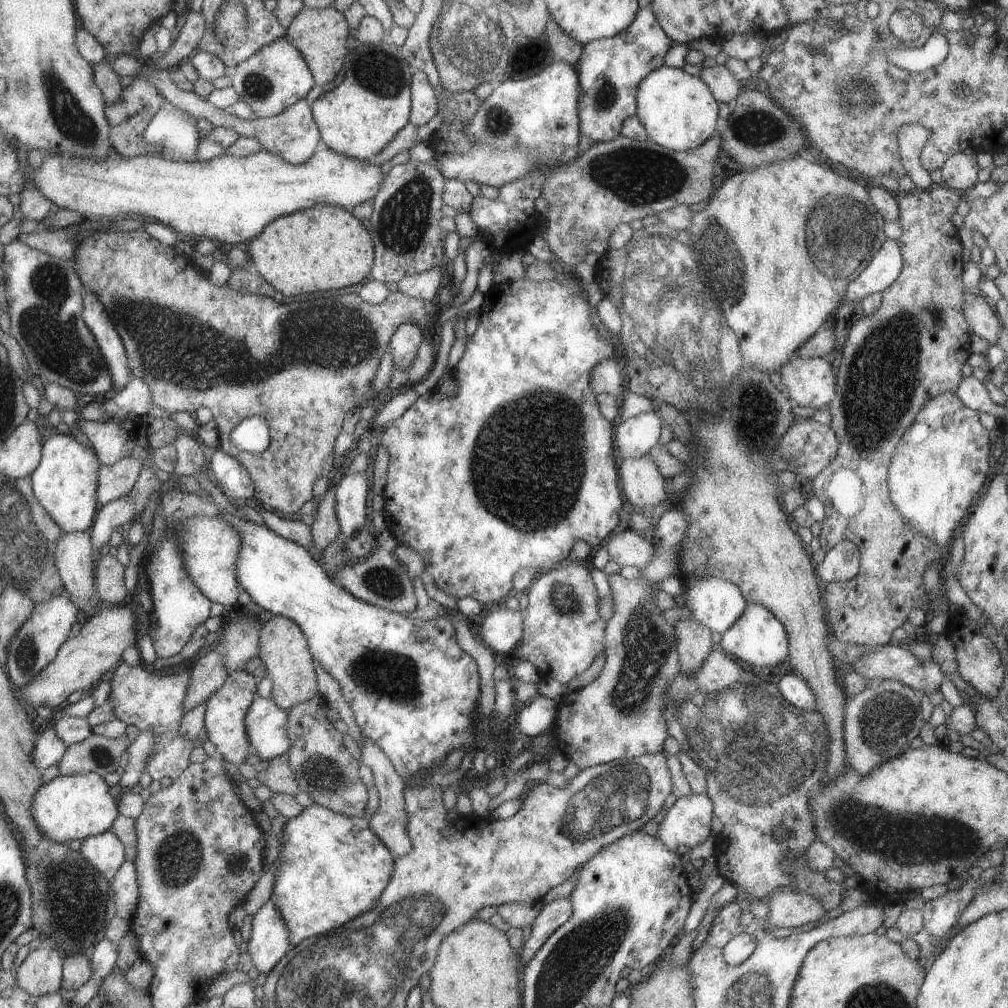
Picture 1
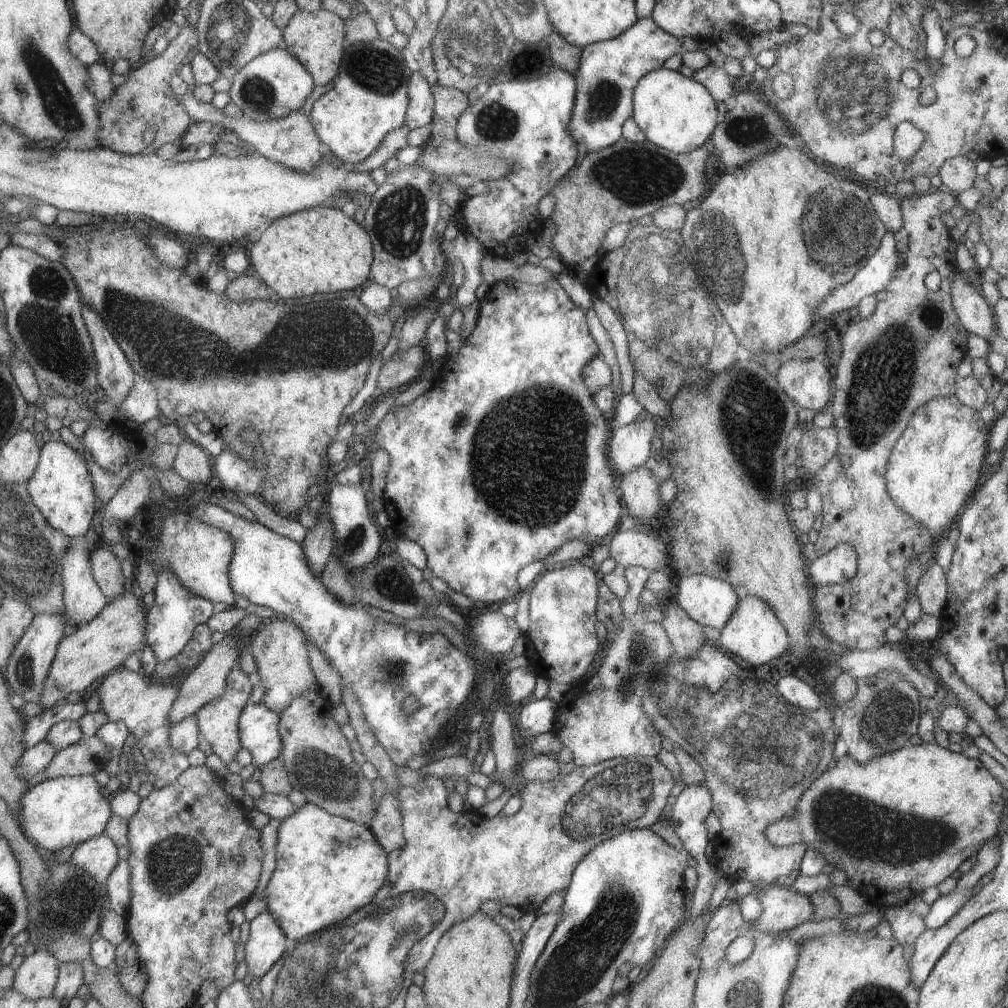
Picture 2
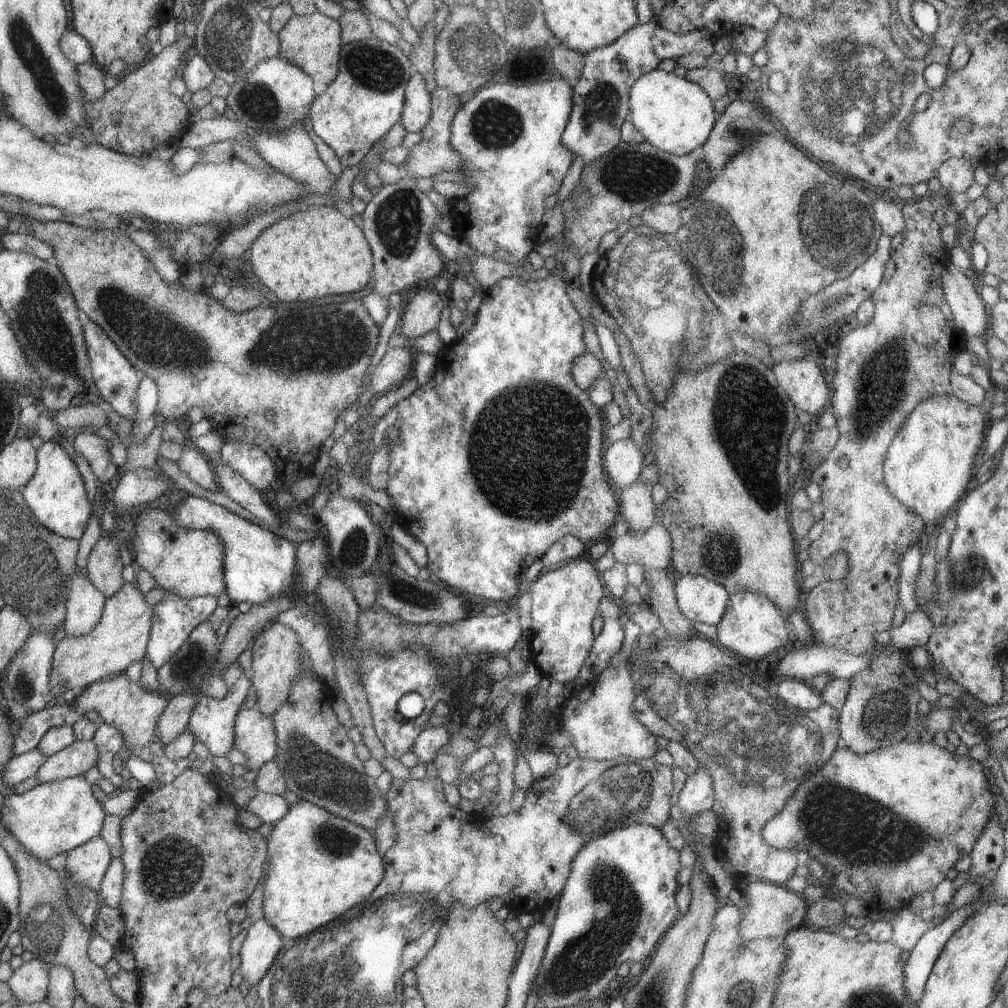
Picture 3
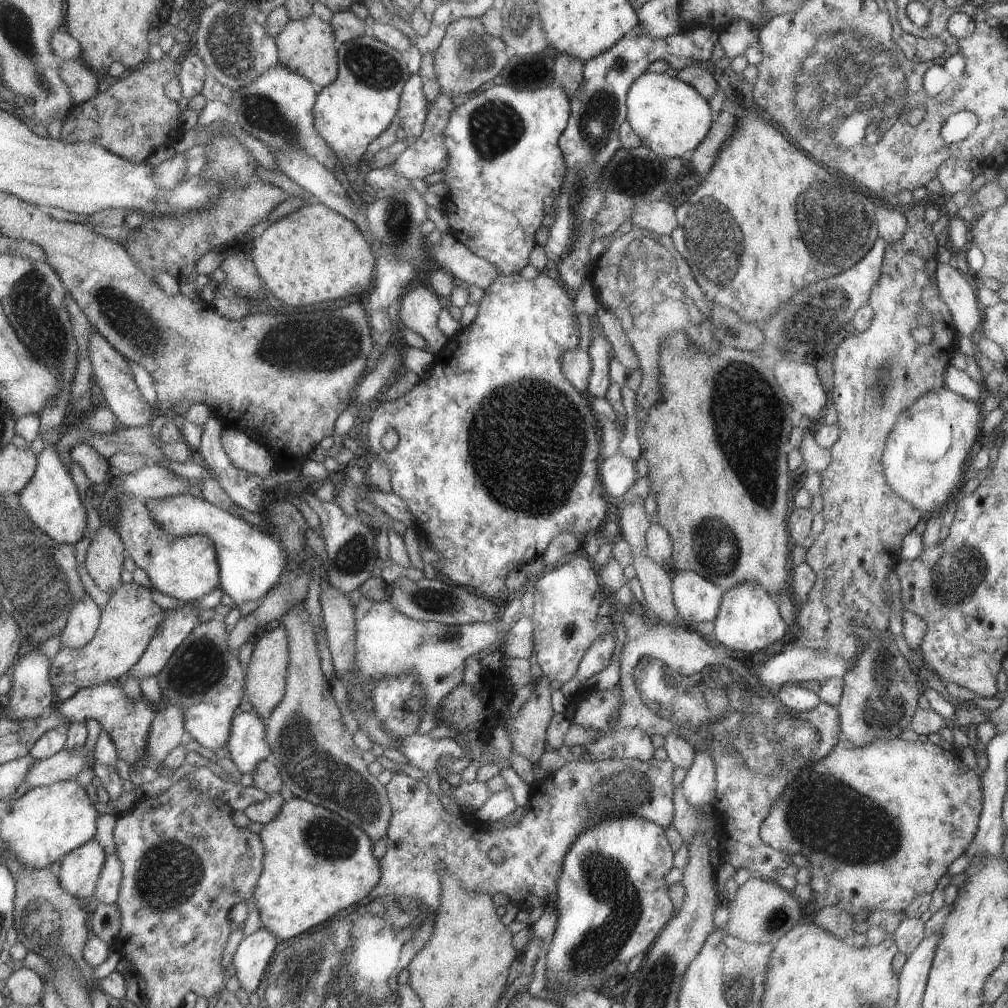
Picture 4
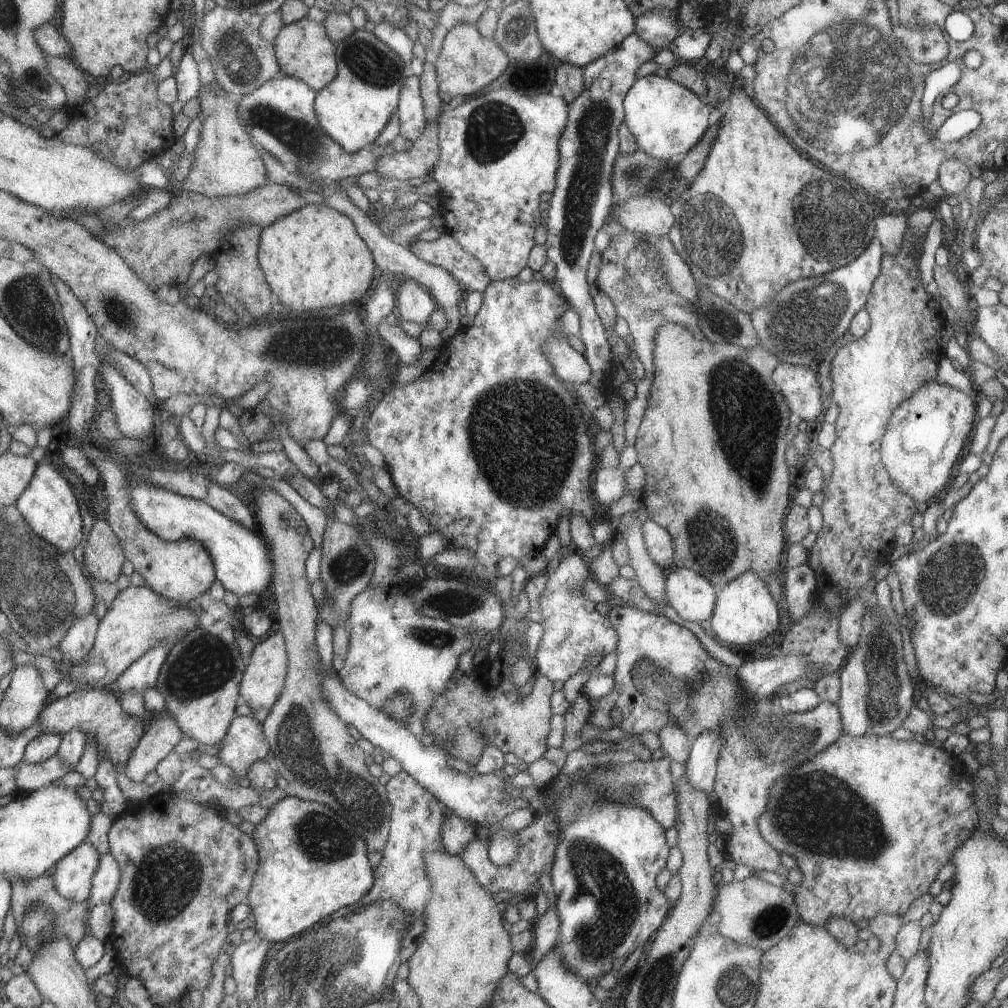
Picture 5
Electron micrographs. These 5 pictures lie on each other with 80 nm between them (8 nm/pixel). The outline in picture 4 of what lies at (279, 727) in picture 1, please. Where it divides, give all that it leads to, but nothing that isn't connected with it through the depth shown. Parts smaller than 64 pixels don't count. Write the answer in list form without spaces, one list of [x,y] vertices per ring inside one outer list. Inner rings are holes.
[[[240,712],[231,720],[229,740],[224,746],[240,774],[253,773],[255,766],[270,757],[265,726],[256,713]]]

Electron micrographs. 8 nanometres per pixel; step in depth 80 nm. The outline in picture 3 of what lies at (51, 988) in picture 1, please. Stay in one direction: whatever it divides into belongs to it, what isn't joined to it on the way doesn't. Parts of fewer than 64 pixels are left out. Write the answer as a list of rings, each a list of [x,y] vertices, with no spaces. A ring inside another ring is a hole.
[[[33,958],[12,970],[6,983],[13,998],[27,1004],[42,1001],[46,997],[48,966],[45,961]]]

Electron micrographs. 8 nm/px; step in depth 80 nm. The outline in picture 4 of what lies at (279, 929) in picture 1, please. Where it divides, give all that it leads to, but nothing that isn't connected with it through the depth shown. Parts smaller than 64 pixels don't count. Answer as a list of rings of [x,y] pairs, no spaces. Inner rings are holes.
[[[263,926],[253,934],[244,936],[242,942],[239,942],[232,964],[240,988],[243,988],[247,995],[256,992],[259,987],[265,974],[265,966],[269,964],[277,943],[275,936]]]

